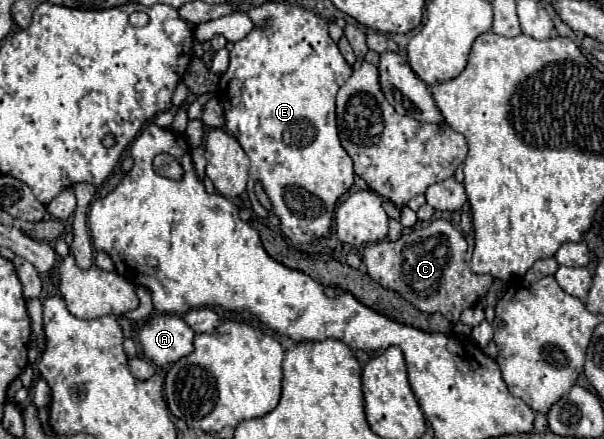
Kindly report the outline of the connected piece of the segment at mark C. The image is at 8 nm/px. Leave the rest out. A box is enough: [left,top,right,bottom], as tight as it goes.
[362,219,494,323]

